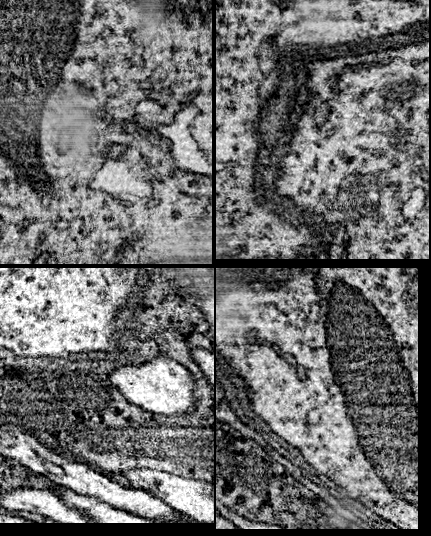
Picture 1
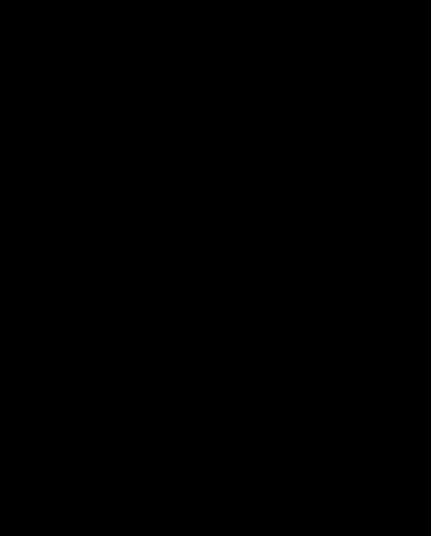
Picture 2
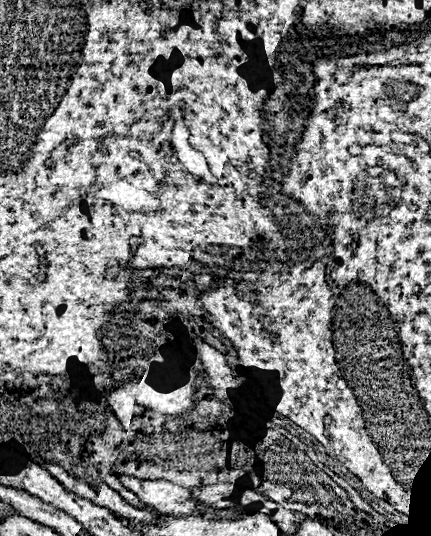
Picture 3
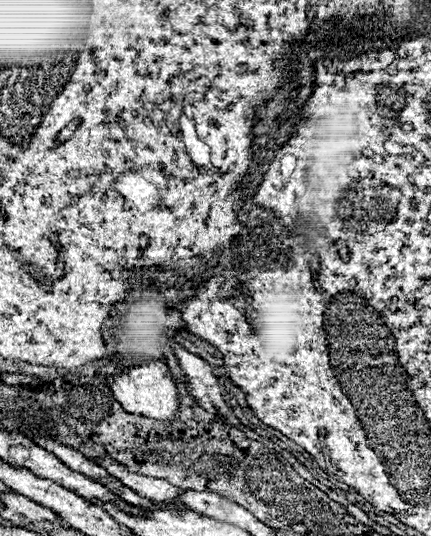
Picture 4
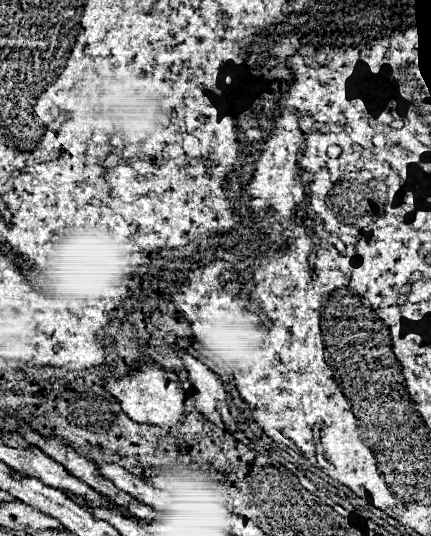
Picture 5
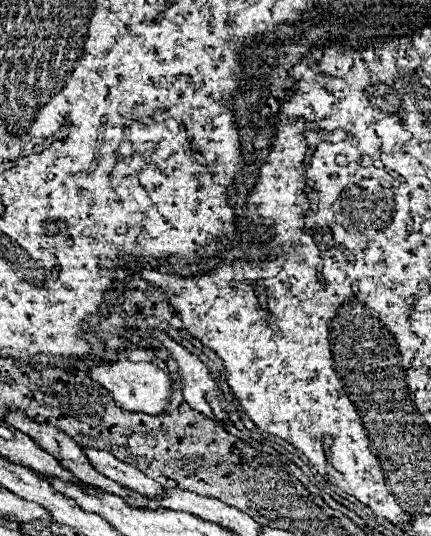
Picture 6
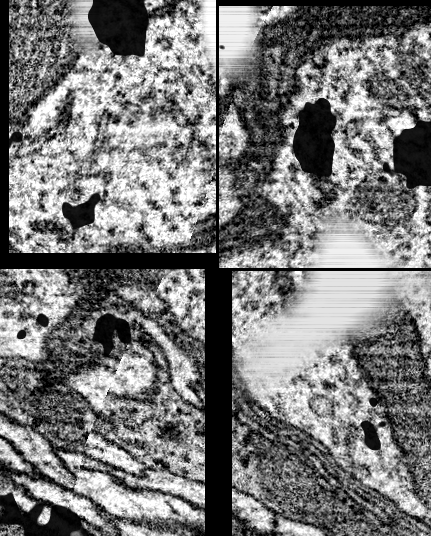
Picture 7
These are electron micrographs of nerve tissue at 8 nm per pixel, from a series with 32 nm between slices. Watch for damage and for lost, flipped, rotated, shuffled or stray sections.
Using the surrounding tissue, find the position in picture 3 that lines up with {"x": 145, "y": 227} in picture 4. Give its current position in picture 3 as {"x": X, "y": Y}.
{"x": 133, "y": 230}

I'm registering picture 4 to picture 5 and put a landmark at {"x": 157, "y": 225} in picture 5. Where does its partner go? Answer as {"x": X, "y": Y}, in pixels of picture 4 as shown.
{"x": 166, "y": 237}

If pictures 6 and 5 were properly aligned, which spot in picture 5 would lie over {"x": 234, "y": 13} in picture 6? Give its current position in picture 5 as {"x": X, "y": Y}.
{"x": 226, "y": 4}

